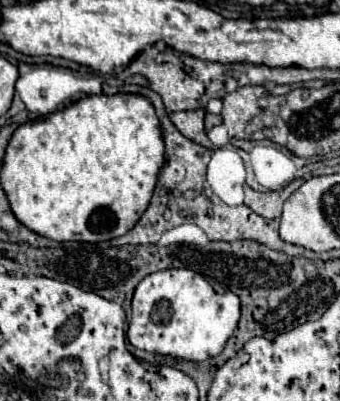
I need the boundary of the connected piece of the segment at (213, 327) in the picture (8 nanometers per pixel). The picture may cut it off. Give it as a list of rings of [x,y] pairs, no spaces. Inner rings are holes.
[[[164,269],[138,283],[126,335],[138,349],[186,361],[204,361],[224,349],[224,341],[234,333],[238,319],[240,299],[234,293],[217,293],[207,277],[192,269]],[[152,319],[168,319],[168,323],[154,325]]]

